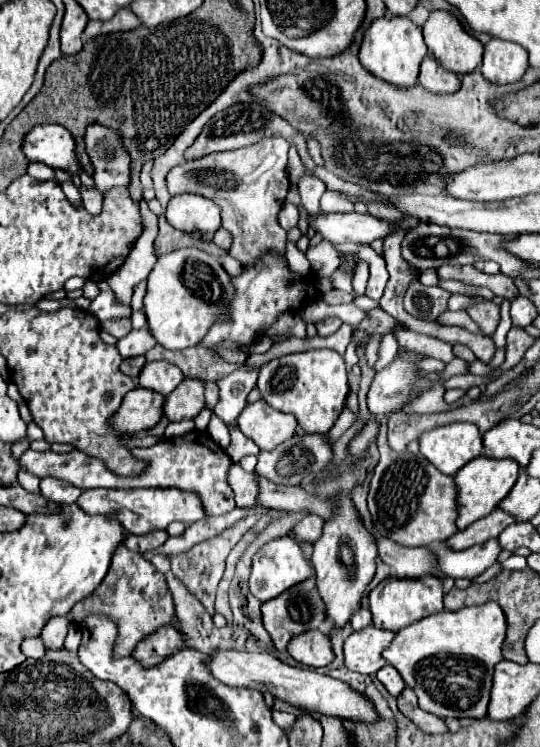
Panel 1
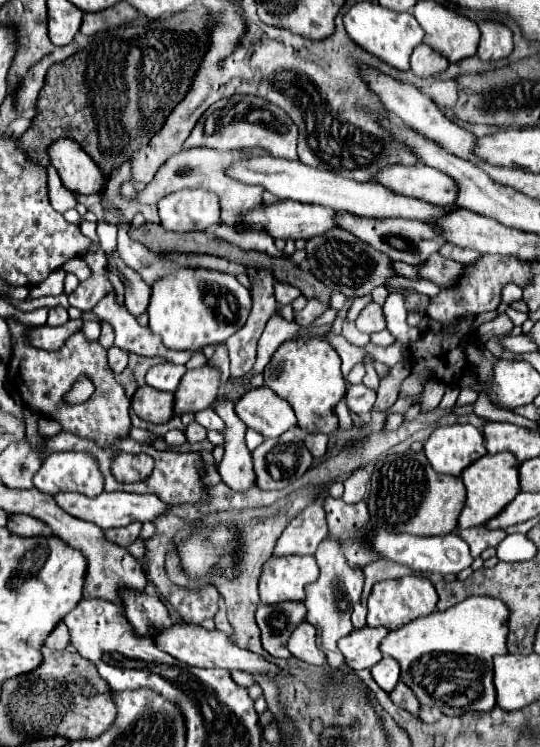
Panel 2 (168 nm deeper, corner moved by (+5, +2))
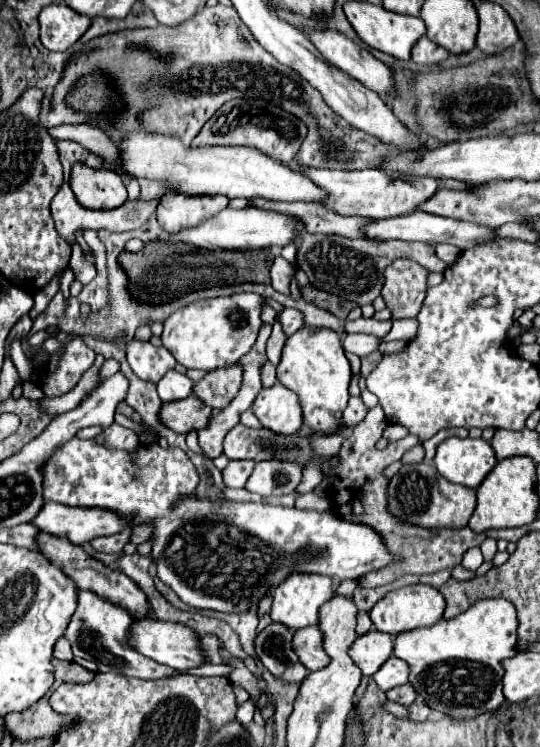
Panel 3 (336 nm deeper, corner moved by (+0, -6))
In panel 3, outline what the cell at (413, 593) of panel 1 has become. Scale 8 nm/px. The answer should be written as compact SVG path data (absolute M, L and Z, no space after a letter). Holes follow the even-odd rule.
M408 585L396 591L390 591L384 599L380 599L372 611L370 611L370 619L374 623L374 627L382 633L402 633L402 631L412 631L418 627L428 627L434 625L442 619L446 601L442 597L442 593L430 585Z

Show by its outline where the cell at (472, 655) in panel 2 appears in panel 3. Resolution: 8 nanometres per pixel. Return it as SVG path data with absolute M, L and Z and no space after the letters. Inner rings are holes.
M508 599L476 601L454 619L394 637L394 655L410 665L410 683L426 703L444 715L468 719L504 703L502 659L516 655L516 609Z

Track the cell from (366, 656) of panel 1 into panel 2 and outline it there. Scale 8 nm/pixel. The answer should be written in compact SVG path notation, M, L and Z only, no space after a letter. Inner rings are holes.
M363 627L351 631L339 641L339 649L345 655L345 663L353 669L367 669L381 661L379 645L389 631L385 627Z

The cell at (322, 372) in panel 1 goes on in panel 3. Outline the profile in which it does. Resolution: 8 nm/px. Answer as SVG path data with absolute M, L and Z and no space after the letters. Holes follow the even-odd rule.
M304 325L298 329L294 335L290 335L284 343L282 351L282 361L278 365L278 381L288 389L292 389L300 397L300 405L304 411L304 423L314 429L314 433L336 433L340 431L340 415L348 403L348 385L350 385L352 373L350 373L350 363L346 359L346 353L342 349L340 335L332 329L318 329L318 327L308 327Z

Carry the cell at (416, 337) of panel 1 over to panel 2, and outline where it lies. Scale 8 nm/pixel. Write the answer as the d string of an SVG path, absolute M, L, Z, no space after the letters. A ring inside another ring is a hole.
M385 329L385 331L373 333L373 335L371 335L371 343L373 343L373 345L381 345L381 347L389 347L389 345L395 343L395 337Z

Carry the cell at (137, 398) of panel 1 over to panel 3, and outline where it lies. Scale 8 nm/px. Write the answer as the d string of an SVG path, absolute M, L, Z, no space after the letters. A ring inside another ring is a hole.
M190 395L188 399L176 403L164 403L160 411L160 419L164 419L164 425L178 433L188 433L192 429L198 431L208 425L210 417L210 407L204 405L196 395Z

